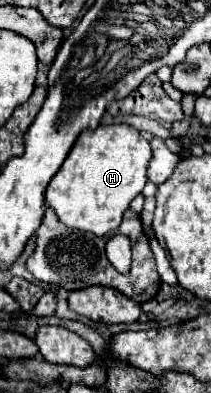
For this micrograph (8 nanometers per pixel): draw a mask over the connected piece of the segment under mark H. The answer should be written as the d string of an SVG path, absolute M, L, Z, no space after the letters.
M100 125L94 131L82 131L66 161L52 177L46 189L46 203L58 213L66 227L90 231L98 237L116 231L130 201L144 189L148 177L150 143L144 135L126 125Z

